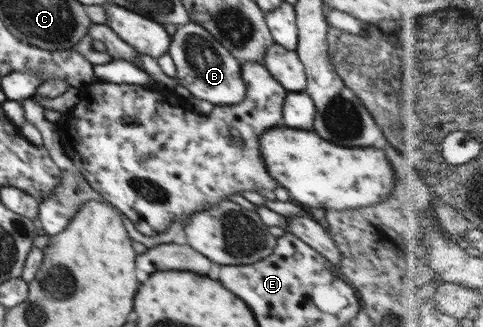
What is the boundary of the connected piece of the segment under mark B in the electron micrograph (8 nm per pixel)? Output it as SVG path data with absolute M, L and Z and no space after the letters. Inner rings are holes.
M190 22L177 26L171 37L169 47L178 85L190 90L192 97L208 101L220 107L228 104L242 104L247 98L247 88L244 84L240 62L225 48L208 30L200 24Z

